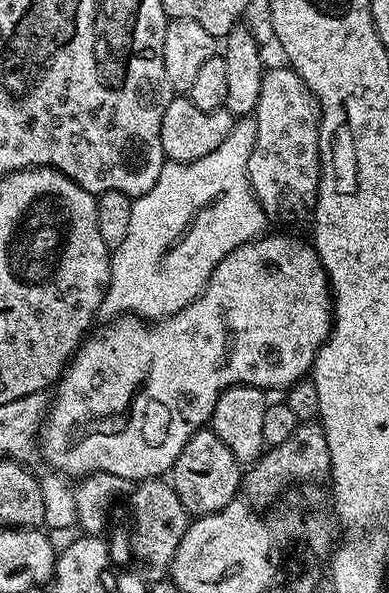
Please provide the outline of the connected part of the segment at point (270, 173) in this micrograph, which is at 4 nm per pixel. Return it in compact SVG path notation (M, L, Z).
M286 65L276 70L268 69L261 80L261 96L257 100L255 119L255 143L249 156L249 184L259 201L259 207L267 213L272 223L284 222L291 228L294 222L303 222L315 212L315 201L319 191L319 105L309 88L297 76L297 72Z

